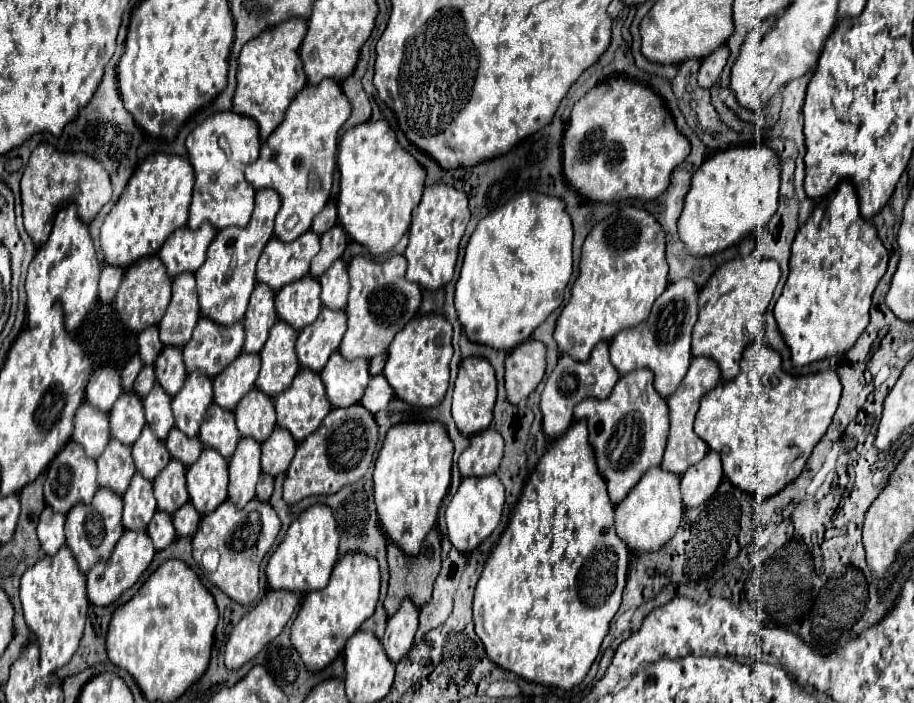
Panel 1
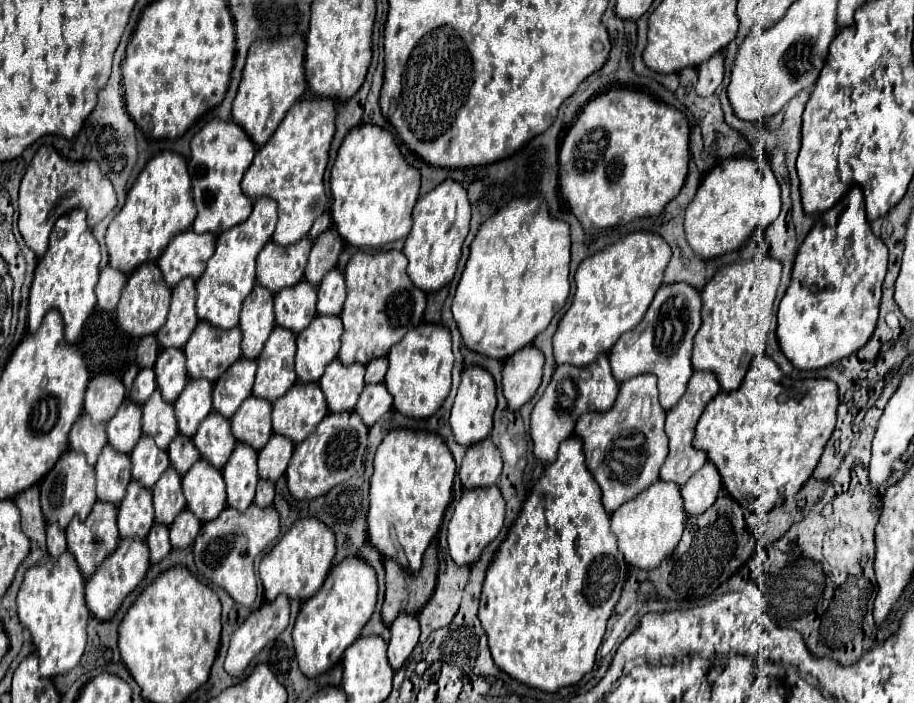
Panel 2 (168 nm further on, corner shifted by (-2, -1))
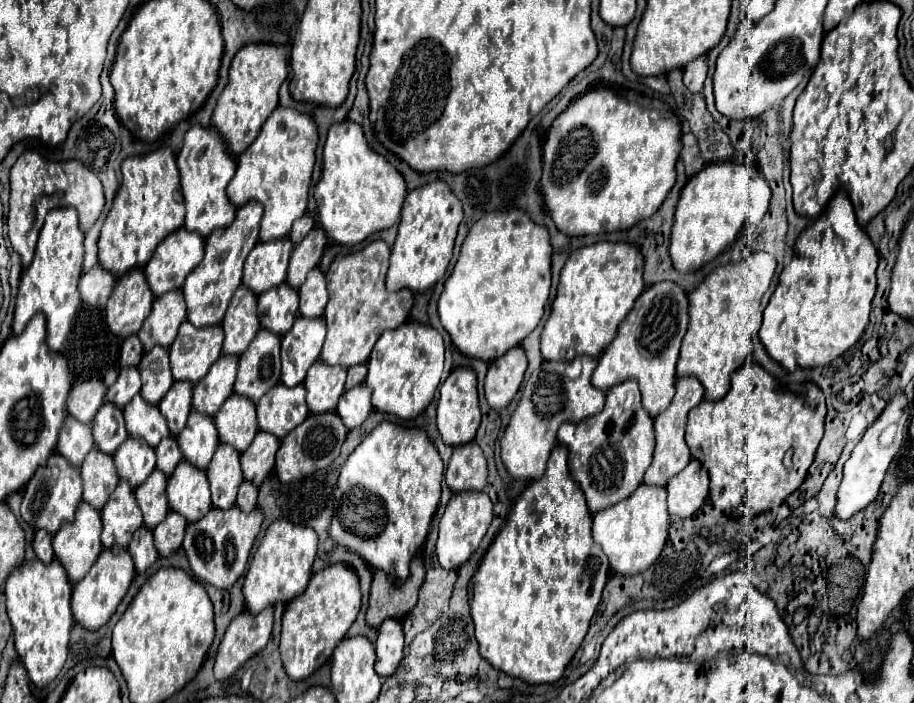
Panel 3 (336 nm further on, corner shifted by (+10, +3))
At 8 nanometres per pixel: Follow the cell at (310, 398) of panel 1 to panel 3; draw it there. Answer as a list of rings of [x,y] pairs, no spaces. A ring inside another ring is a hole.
[[[277,383],[261,401],[257,403],[257,421],[259,429],[273,433],[275,437],[283,439],[289,431],[293,431],[305,417],[309,415],[305,403],[305,387],[287,387]]]

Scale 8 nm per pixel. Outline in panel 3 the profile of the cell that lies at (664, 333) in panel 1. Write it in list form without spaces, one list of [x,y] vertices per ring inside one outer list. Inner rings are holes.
[[[665,281],[647,287],[621,323],[617,337],[599,357],[591,377],[593,385],[601,391],[607,391],[621,381],[637,379],[643,409],[651,417],[663,413],[675,395],[675,363],[681,341],[687,333],[687,319],[687,295],[679,285]]]

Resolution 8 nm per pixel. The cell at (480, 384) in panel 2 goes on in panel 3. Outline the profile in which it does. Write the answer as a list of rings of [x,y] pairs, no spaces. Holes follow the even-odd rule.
[[[453,369],[447,381],[441,387],[441,397],[437,405],[437,427],[441,433],[441,439],[447,445],[463,445],[473,441],[477,427],[481,423],[481,411],[479,411],[479,401],[477,401],[477,375],[471,369]]]

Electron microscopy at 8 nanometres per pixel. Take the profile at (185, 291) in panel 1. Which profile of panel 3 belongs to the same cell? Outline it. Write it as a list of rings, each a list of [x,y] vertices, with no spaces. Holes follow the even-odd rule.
[[[179,289],[169,291],[153,301],[153,309],[145,319],[145,325],[137,333],[143,349],[149,351],[155,345],[169,347],[177,335],[179,325],[187,319],[187,307]]]

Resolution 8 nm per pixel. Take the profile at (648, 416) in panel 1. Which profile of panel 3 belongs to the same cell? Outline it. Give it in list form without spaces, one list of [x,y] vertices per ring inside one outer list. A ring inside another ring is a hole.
[[[635,379],[623,381],[607,391],[605,409],[581,423],[563,423],[557,439],[569,451],[569,469],[581,487],[587,507],[597,513],[629,497],[641,483],[655,449],[653,419],[641,405],[641,393]]]

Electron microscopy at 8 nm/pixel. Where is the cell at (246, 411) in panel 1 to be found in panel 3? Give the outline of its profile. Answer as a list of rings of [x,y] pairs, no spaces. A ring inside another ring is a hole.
[[[235,393],[223,403],[213,421],[219,431],[219,441],[235,447],[239,453],[251,445],[255,433],[259,431],[255,403],[247,397],[237,397]]]

